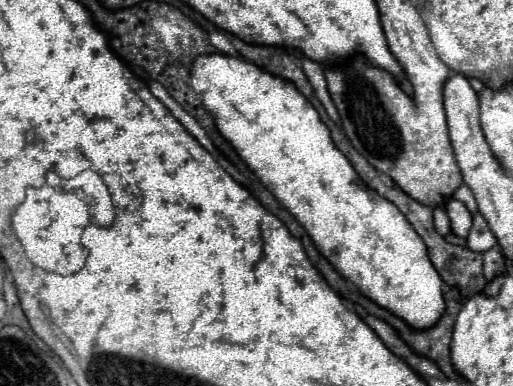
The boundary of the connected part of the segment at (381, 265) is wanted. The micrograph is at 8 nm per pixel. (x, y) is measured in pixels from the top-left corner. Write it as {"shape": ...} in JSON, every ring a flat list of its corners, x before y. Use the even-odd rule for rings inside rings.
{"shape":[[224,54,196,58,192,72,190,86,202,98,206,110,214,116,220,134,236,148,240,158,278,198,278,202,296,216,314,240,316,248,342,276,354,282,364,296,382,308,388,308,402,320,408,320,412,328,428,328,432,320,442,316,442,280,428,260,424,242,392,202,362,184,354,168,348,164,348,158,334,146,330,132,314,106,294,88,292,82,276,78,238,56]]}

